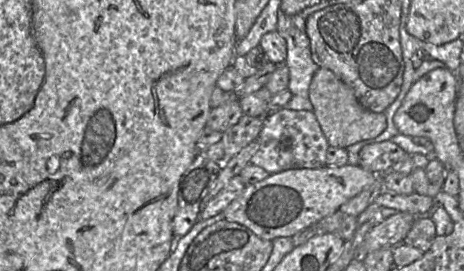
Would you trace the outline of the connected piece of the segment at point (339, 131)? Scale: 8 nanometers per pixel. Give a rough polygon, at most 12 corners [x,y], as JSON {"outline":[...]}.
{"outline":[[319,67],[309,99],[330,147],[380,135],[372,112],[333,71]]}

